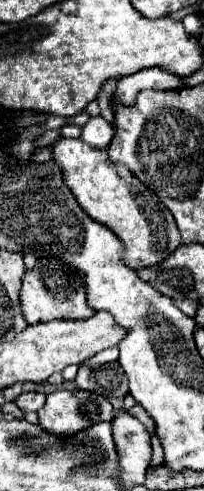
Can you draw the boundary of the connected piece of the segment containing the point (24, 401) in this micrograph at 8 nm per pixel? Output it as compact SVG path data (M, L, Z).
M32 391L32 393L22 393L22 395L16 399L16 405L18 405L22 411L38 411L40 407L44 407L44 401L46 401L46 395L44 395L44 393Z

